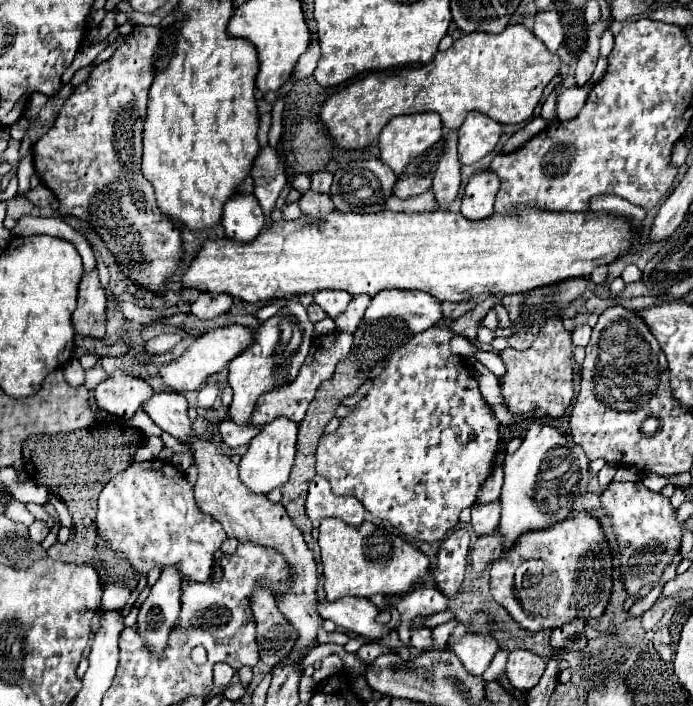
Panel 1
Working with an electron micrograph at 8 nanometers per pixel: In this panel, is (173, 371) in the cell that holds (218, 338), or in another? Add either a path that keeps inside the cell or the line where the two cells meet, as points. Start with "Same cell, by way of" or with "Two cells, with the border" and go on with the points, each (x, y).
Same cell, by way of (201, 362)

